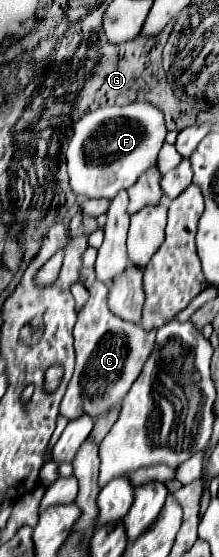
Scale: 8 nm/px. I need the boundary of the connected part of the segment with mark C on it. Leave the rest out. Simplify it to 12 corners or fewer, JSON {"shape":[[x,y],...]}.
{"shape":[[96,280],[73,328],[60,416],[120,406],[156,340]]}

